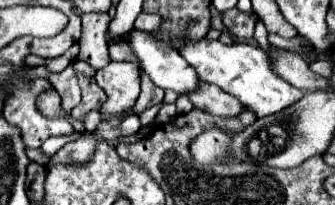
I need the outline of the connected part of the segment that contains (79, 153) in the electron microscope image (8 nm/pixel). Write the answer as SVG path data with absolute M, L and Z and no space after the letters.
M92 134L78 138L76 142L68 142L64 148L60 148L54 156L52 162L74 162L74 164L84 164L84 160L88 160L88 156L92 156L92 148L98 140L92 138Z

